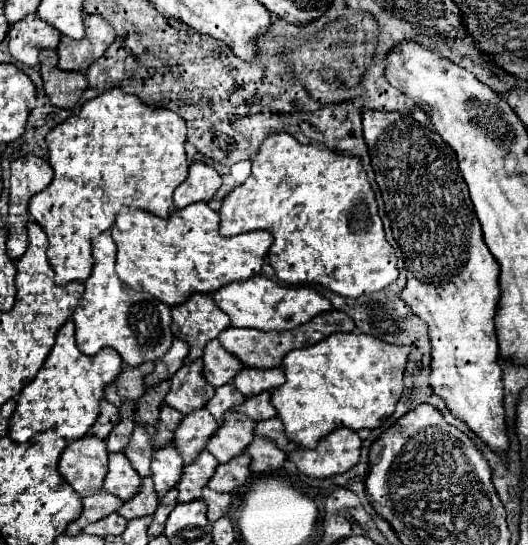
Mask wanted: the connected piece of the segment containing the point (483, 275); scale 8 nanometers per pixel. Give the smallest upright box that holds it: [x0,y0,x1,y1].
[363,109,509,457]

